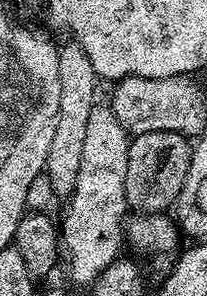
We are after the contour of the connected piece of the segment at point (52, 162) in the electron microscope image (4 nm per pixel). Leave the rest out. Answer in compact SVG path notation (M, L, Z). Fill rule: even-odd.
M73 42L59 47L58 72L61 81L61 95L58 100L58 116L55 120L53 141L46 156L44 171L50 180L55 197L67 198L76 187L79 165L82 164L83 140L86 136L87 119L97 103L96 82L98 76L82 48Z

